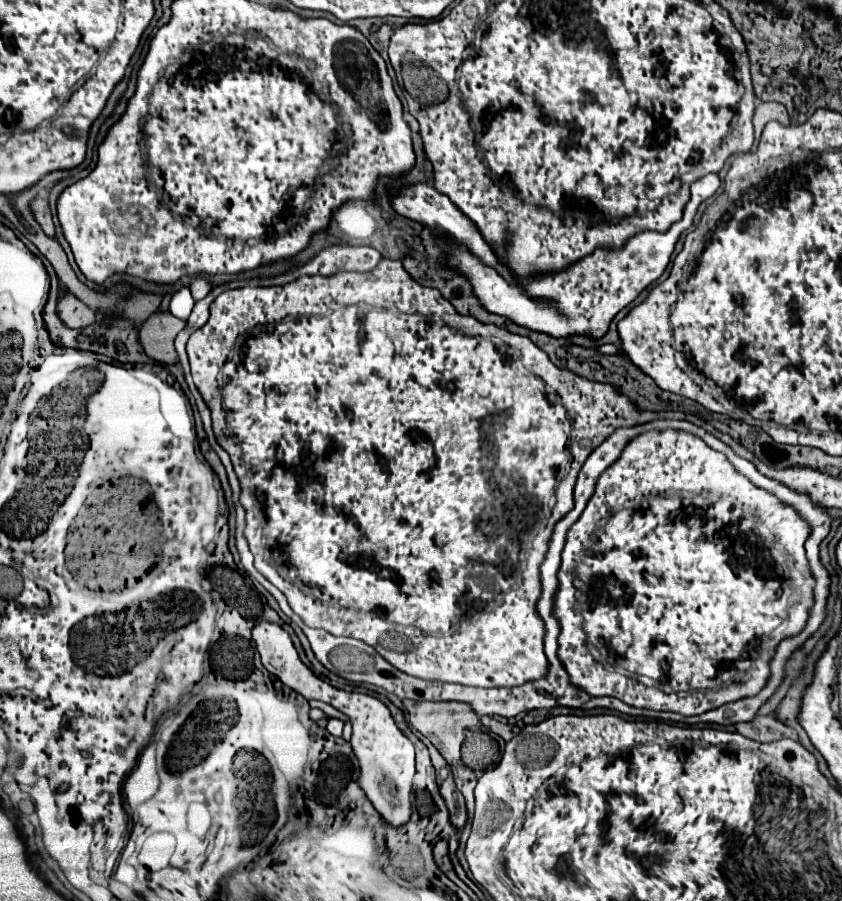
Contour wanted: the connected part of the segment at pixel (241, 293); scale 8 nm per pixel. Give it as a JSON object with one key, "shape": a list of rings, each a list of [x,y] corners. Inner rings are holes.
{"shape":[[[392,259],[380,261],[372,273],[336,273],[332,277],[314,275],[300,277],[280,287],[242,287],[224,291],[212,303],[208,323],[188,339],[186,351],[190,357],[194,385],[212,411],[216,441],[232,457],[234,471],[240,479],[240,503],[246,509],[248,521],[244,535],[254,555],[254,567],[286,595],[292,611],[308,627],[324,629],[332,635],[362,639],[396,669],[428,681],[476,687],[518,687],[548,675],[550,663],[544,655],[546,627],[536,611],[542,585],[538,573],[528,573],[528,555],[534,543],[534,527],[538,533],[538,525],[542,525],[544,519],[548,523],[554,517],[556,523],[560,517],[572,511],[576,477],[588,455],[616,429],[652,421],[652,413],[636,413],[632,403],[626,397],[620,397],[612,385],[594,383],[576,377],[572,371],[558,369],[528,337],[514,335],[496,325],[480,323],[472,315],[460,315],[438,289],[420,285],[410,277],[400,261]],[[458,327],[476,327],[476,335],[466,335]]]}

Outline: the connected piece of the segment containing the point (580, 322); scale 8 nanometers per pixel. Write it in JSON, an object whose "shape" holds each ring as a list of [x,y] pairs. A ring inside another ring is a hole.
{"shape":[[[710,173],[710,175],[700,177],[690,187],[692,197],[684,209],[682,221],[674,223],[670,227],[670,231],[638,233],[620,251],[598,249],[598,253],[584,257],[582,261],[570,265],[568,269],[564,269],[560,273],[544,275],[544,277],[538,277],[536,281],[524,281],[524,289],[516,289],[516,287],[508,285],[498,271],[480,263],[478,257],[474,257],[462,245],[448,243],[448,241],[442,241],[440,245],[448,253],[448,265],[452,269],[456,269],[460,275],[466,275],[468,279],[472,279],[476,297],[480,297],[480,303],[490,313],[504,315],[504,317],[516,321],[518,325],[524,325],[532,331],[548,333],[552,337],[568,337],[568,335],[576,335],[576,333],[582,333],[582,335],[588,333],[592,337],[602,337],[608,331],[612,317],[620,309],[624,309],[628,303],[632,303],[640,295],[640,291],[644,291],[650,283],[654,283],[664,273],[664,269],[670,263],[670,255],[674,251],[674,245],[676,245],[680,233],[692,227],[698,205],[702,201],[706,201],[708,197],[712,197],[718,191],[718,187],[720,187],[718,175]]]}

